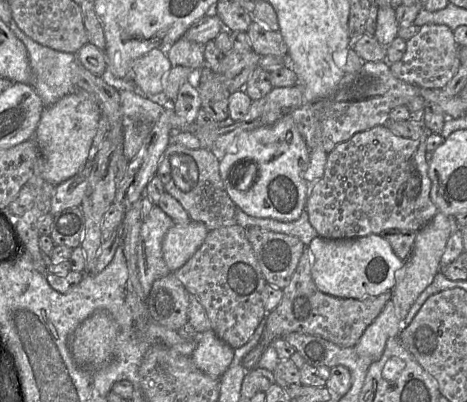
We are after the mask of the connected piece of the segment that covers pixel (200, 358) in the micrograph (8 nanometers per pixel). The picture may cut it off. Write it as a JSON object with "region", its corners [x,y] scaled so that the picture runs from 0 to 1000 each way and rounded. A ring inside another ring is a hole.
{"region":[[[452,823],[418,831],[418,866],[407,883],[433,925],[471,940],[490,915],[501,868]]]}

